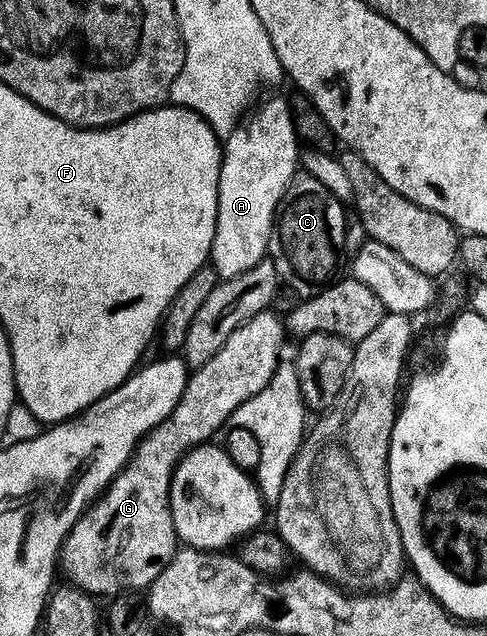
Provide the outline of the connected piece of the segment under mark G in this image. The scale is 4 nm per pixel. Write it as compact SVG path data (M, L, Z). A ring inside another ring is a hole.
M266 311L254 315L253 318L247 319L241 326L235 328L235 331L228 336L226 343L223 347L219 348L219 351L212 355L211 359L208 359L207 363L199 366L199 368L190 372L187 383L183 387L183 395L181 396L181 402L175 407L175 411L171 411L171 415L167 415L167 419L163 419L160 423L154 427L150 433L142 439L137 445L137 449L131 455L128 465L125 465L119 471L119 475L109 484L108 489L93 502L92 505L86 509L85 514L75 523L75 527L71 527L71 531L65 536L65 541L61 545L61 556L59 558L59 569L63 574L66 573L68 584L76 585L87 594L98 595L97 593L109 593L108 595L125 595L130 591L137 591L133 589L141 589L141 591L148 590L149 584L153 582L159 575L159 571L163 571L163 567L168 561L173 558L174 553L179 548L179 542L177 539L177 532L175 531L175 523L171 519L171 503L169 502L169 492L171 491L171 479L173 478L173 472L179 462L186 457L187 454L194 449L196 445L204 445L212 442L213 437L217 432L220 434L222 430L229 424L229 417L237 408L252 396L258 395L259 391L263 391L268 385L268 381L275 375L277 364L282 360L283 354L281 354L281 348L285 345L285 337L287 338L286 322L280 317L277 318L273 311Z

